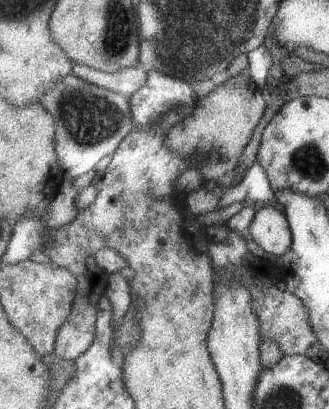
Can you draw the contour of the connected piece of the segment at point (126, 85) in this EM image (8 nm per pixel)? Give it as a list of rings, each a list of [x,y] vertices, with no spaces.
[[[74,64],[72,73],[85,81],[128,97],[138,92],[148,80],[147,69],[143,66],[105,72],[83,64]]]

